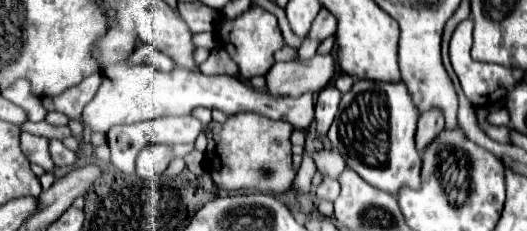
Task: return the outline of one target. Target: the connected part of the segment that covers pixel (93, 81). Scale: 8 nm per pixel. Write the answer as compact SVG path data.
M94 72L88 78L84 78L78 86L70 88L68 92L64 92L62 96L56 98L44 98L44 108L46 110L56 110L66 114L72 120L82 120L82 110L84 106L94 98L98 86L102 82L102 74Z

